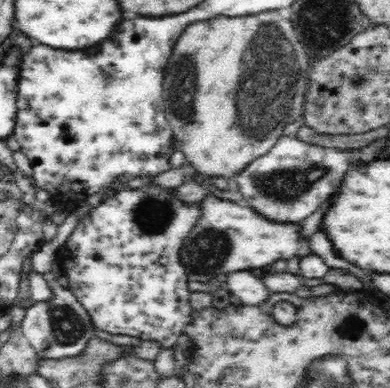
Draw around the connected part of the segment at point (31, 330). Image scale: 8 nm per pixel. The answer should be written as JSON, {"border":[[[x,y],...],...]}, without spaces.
{"border":[[[53,271],[42,275],[54,289],[56,299],[48,302],[36,302],[25,308],[25,317],[21,322],[21,330],[30,345],[37,351],[41,359],[60,360],[66,357],[82,355],[87,345],[96,338],[92,320],[86,309],[69,289],[60,286]]]}

